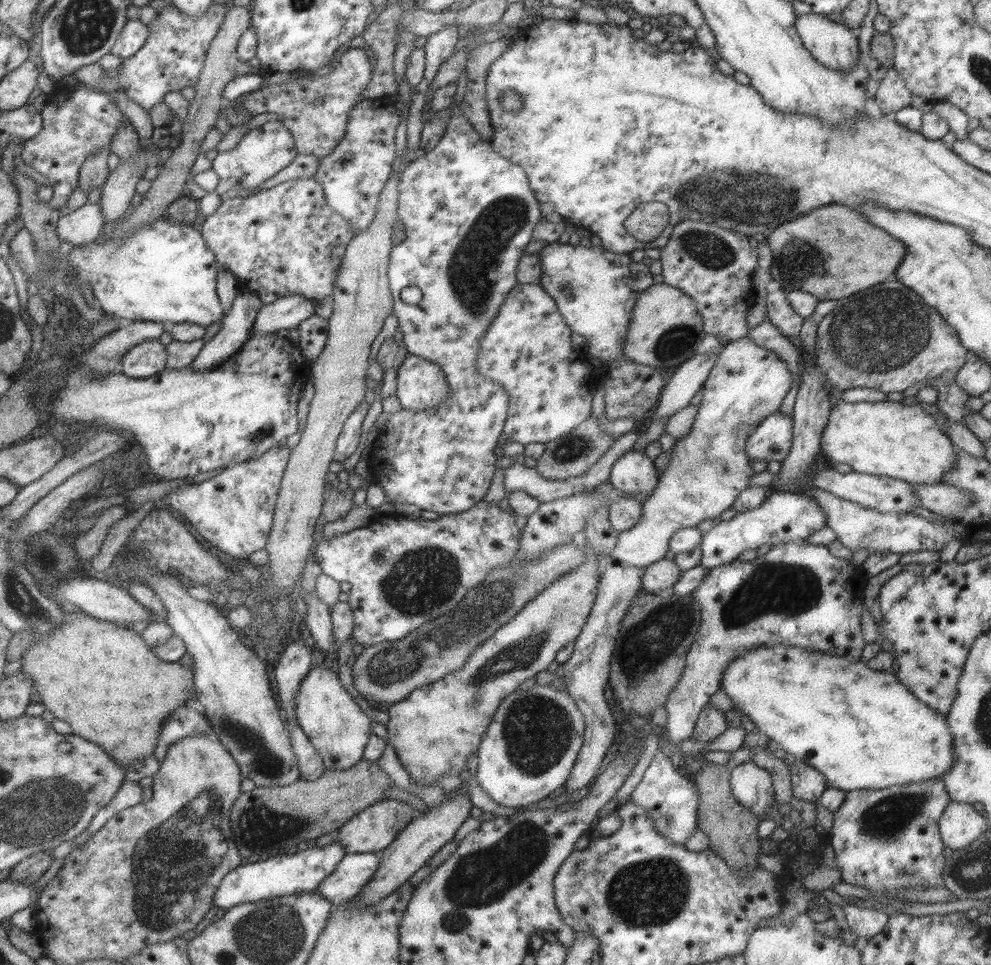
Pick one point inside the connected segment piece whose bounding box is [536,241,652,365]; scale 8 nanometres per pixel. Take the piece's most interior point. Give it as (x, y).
(595, 290)

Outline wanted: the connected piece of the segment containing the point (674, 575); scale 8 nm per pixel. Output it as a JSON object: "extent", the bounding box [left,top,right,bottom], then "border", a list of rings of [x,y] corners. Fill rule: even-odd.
{"extent":[641,557,680,593],"border":[[[665,557],[657,562],[649,564],[641,574],[642,589],[649,593],[665,593],[677,580],[679,580],[680,569]]]}

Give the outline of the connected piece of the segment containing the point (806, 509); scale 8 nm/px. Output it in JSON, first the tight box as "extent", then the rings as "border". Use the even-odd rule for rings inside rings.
{"extent":[698,492,827,570],"border":[[[775,492],[753,510],[737,513],[727,522],[715,521],[714,526],[707,533],[703,533],[699,542],[701,558],[698,566],[709,570],[730,564],[743,551],[757,550],[763,544],[775,546],[779,542],[805,540],[824,526],[827,526],[825,515],[810,496],[799,492]]]}

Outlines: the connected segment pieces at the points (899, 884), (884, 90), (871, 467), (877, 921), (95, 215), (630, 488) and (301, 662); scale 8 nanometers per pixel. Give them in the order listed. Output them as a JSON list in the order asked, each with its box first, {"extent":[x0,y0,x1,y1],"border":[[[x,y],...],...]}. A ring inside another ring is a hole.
[{"extent":[822,778,950,895],"border":[[[929,778],[925,782],[911,782],[882,789],[853,789],[845,793],[841,806],[832,812],[832,826],[828,838],[822,840],[833,849],[835,869],[840,874],[840,882],[860,886],[876,895],[884,895],[884,890],[924,890],[936,888],[946,859],[942,850],[938,820],[949,804],[950,798],[940,778]]]},{"extent":[875,67,911,115],"border":[[[889,67],[885,76],[880,80],[880,86],[875,92],[875,98],[879,109],[885,115],[890,112],[897,112],[911,104],[911,92],[905,87],[904,80],[897,72]]]},{"extent":[820,399,956,484],"border":[[[841,399],[833,403],[826,425],[823,427],[820,452],[833,464],[848,464],[852,471],[888,476],[911,484],[933,484],[940,482],[942,472],[947,472],[956,459],[952,442],[939,430],[937,422],[931,414],[923,410],[921,404],[905,405],[900,402],[843,402]]]},{"extent":[841,903,887,938],"border":[[[847,903],[841,906],[848,929],[859,938],[868,938],[875,936],[887,922],[887,914],[877,909],[858,908],[856,905]]]},{"extent":[55,202,105,246],"border":[[[98,202],[85,203],[73,212],[60,216],[55,229],[61,243],[75,246],[99,241],[105,231]]]},{"extent":[608,449,658,496],"border":[[[631,449],[613,461],[608,481],[613,488],[631,496],[637,493],[649,496],[658,478],[652,460],[642,450]]]},{"extent":[270,638,314,724],"border":[[[301,638],[293,640],[283,650],[277,664],[270,668],[273,676],[275,676],[280,706],[285,712],[287,721],[293,721],[295,724],[293,695],[301,682],[302,676],[311,668],[313,652],[314,648],[305,646]]]}]

